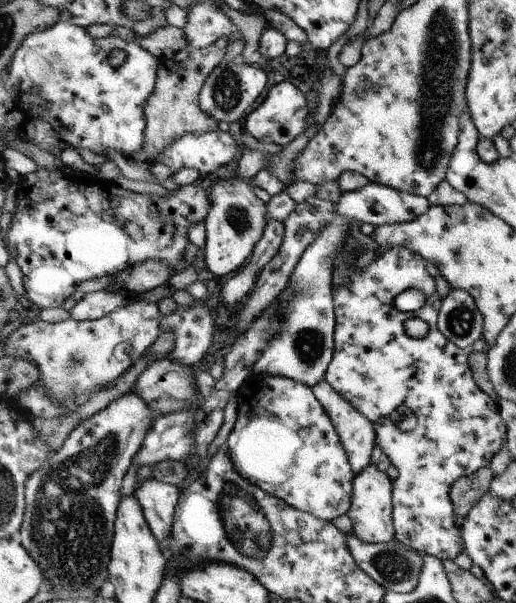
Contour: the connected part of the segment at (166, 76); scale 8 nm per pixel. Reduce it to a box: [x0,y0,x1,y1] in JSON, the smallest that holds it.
[130,45,225,167]

